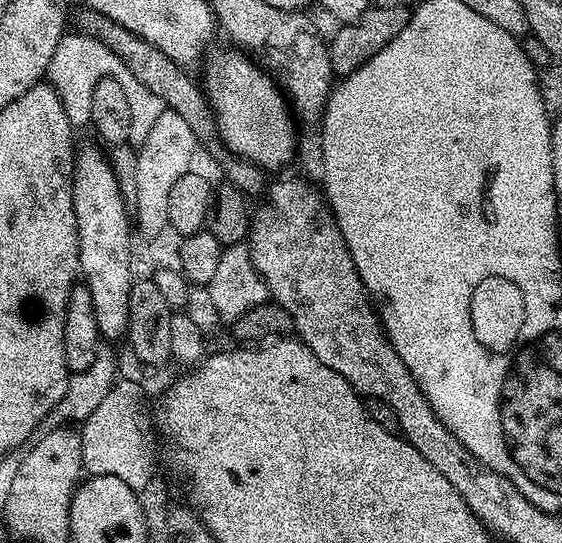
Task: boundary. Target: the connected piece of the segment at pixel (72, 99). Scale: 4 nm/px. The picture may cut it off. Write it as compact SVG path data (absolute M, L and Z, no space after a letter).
M77 30L72 32L61 37L59 46L55 46L55 54L51 54L47 83L59 94L59 98L63 102L63 110L74 129L81 130L84 124L86 127L90 123L91 94L100 80L112 78L119 82L119 86L123 86L129 99L129 105L133 107L132 143L140 146L143 142L147 142L147 134L151 134L151 129L155 127L159 114L167 111L165 103L157 95L151 94L151 90L147 90L147 86L143 86L139 82L139 78L135 78L135 74L131 74L131 70L127 70L123 61L114 52L107 50L107 46L103 46L103 42Z

